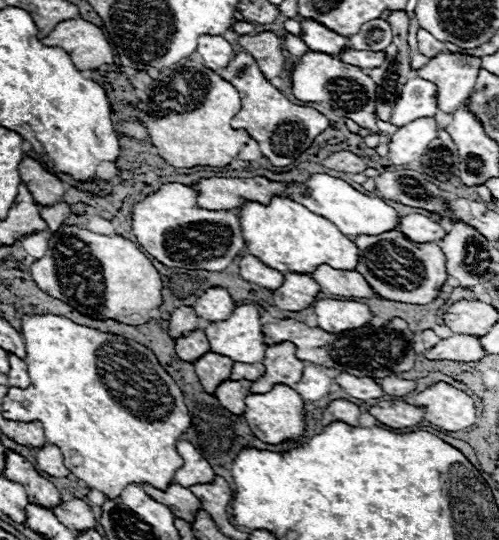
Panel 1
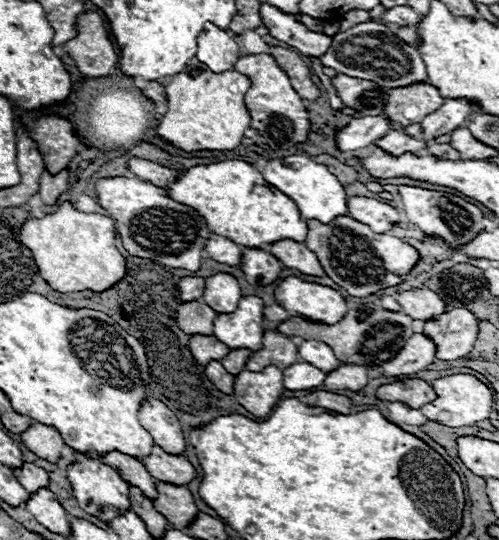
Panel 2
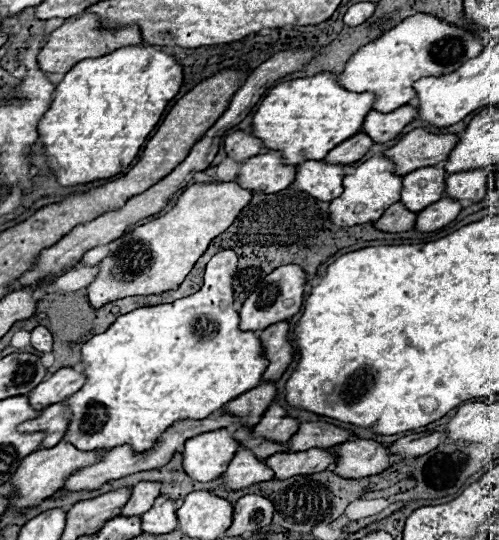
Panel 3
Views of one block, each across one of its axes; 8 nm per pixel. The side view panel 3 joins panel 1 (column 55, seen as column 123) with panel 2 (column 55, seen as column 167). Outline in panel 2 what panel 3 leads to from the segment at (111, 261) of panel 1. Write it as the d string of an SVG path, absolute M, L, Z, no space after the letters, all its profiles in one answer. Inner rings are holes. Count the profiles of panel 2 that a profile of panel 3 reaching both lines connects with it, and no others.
M64 202L54 214L26 220L20 238L32 250L40 276L56 292L106 292L126 276L126 258L114 244L114 220L102 214L78 212L70 202Z

